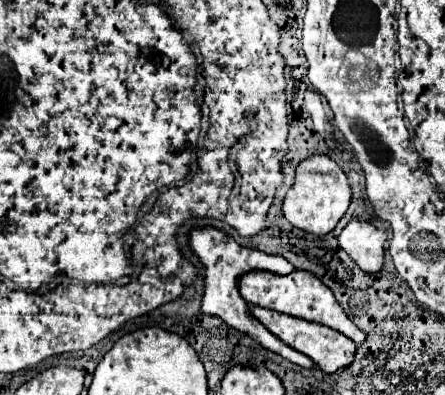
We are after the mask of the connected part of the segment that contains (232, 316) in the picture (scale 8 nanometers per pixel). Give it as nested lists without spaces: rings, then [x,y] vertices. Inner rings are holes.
[[[195,227],[195,229],[191,229],[191,233],[189,233],[189,247],[191,247],[191,251],[199,257],[199,261],[205,267],[205,289],[203,289],[203,299],[201,299],[201,313],[209,313],[209,315],[217,315],[217,317],[225,319],[227,325],[235,327],[237,331],[247,333],[259,345],[263,345],[265,349],[269,349],[273,353],[279,353],[281,357],[285,357],[291,363],[297,363],[301,367],[311,367],[313,365],[313,361],[307,355],[295,351],[293,347],[289,347],[281,339],[277,339],[273,333],[269,333],[249,313],[249,307],[247,307],[247,303],[243,301],[243,297],[239,295],[239,289],[237,289],[237,279],[243,273],[253,271],[253,269],[271,271],[271,273],[277,273],[277,275],[289,275],[291,271],[295,271],[295,267],[289,261],[285,261],[285,257],[277,257],[277,255],[261,253],[257,249],[241,247],[231,235],[227,235],[221,229],[215,229],[215,227]]]

